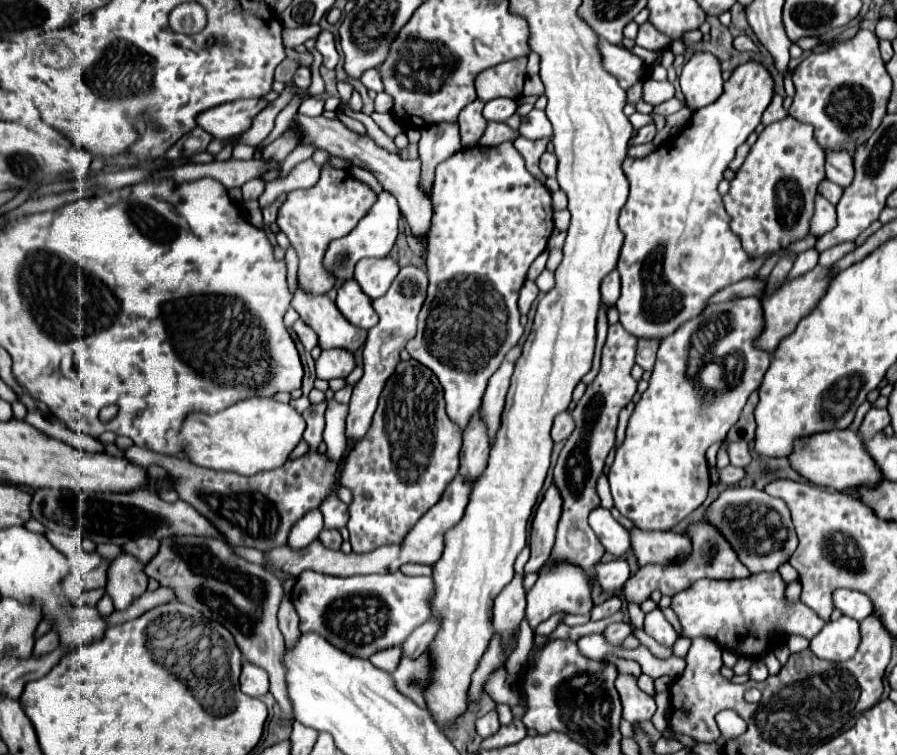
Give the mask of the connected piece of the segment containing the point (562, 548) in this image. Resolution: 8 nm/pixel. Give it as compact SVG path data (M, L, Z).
M620 322L610 326L608 338L602 350L600 372L594 378L594 382L586 388L586 394L582 396L582 400L572 410L572 416L576 420L576 430L566 440L566 446L562 448L556 468L554 468L554 482L564 498L564 506L562 506L562 516L558 522L552 560L576 562L586 572L592 572L606 552L600 540L592 534L588 526L588 514L596 506L600 506L600 498L596 494L596 480L602 474L606 456L614 446L618 414L636 394L638 382L630 374L634 366L634 354L636 354L636 336L628 334L620 326Z

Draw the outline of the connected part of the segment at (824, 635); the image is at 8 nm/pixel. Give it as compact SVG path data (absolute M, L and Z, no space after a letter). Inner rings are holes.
M842 616L834 622L826 622L824 628L810 640L810 650L814 656L830 662L846 662L856 652L860 644L858 622Z

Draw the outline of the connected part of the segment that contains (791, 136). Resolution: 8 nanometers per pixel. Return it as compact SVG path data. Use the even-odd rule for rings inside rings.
M788 116L766 126L724 196L730 228L740 236L746 254L762 256L804 238L814 210L816 188L822 178L824 150L814 140L814 128L810 124L796 122Z

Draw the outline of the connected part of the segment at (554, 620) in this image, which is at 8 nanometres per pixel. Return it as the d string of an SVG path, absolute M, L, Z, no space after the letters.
M552 616L552 618L548 618L546 622L542 622L540 626L536 626L536 628L534 628L534 636L548 636L548 634L558 626L560 618L562 618L562 616Z

